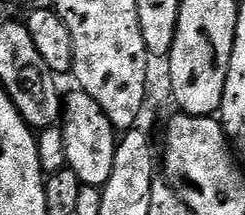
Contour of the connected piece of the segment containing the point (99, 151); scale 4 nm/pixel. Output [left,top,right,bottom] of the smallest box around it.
[62,88,118,188]

